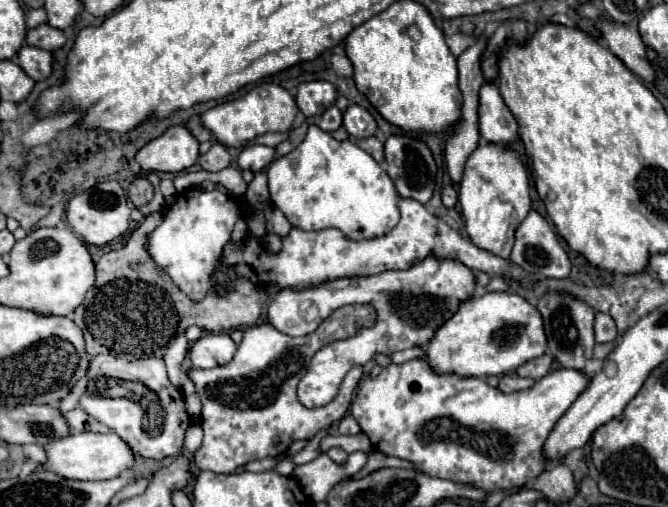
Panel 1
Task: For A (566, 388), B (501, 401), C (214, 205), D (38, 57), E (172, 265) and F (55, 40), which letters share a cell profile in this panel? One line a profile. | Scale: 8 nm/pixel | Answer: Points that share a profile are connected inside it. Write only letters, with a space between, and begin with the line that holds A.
A B
C E
D
F

